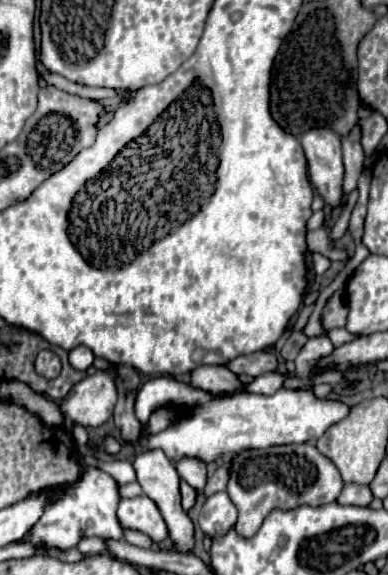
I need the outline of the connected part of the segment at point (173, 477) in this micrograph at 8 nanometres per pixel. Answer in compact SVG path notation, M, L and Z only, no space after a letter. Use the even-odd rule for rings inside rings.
M146 450L136 456L134 468L138 474L138 484L142 486L144 494L156 502L160 508L166 524L168 524L168 536L174 544L174 550L180 554L188 554L194 548L194 522L190 516L184 512L180 504L180 476L174 468L174 464L168 460L168 456L162 450Z

